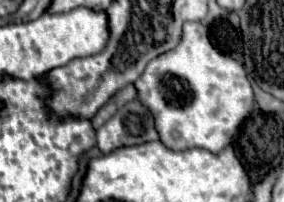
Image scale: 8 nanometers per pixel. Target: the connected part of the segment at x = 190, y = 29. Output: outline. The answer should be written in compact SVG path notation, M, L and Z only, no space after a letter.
M186 22L184 32L182 32L182 42L174 50L154 58L146 66L142 78L138 78L138 82L134 82L134 84L138 88L138 100L152 110L152 114L156 118L156 128L158 128L160 140L170 150L204 148L204 150L218 154L232 142L232 136L238 132L240 124L244 122L244 118L248 118L248 114L254 108L254 92L252 92L252 84L244 72L244 66L240 62L236 62L234 58L220 54L210 44L208 30L198 22Z

